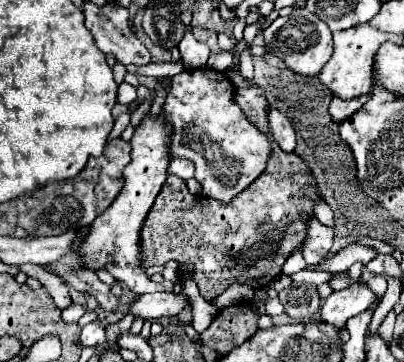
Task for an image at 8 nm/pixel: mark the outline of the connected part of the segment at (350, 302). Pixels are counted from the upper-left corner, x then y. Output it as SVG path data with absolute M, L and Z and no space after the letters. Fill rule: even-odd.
M353 282L353 286L349 286L347 290L333 292L329 298L325 298L319 316L323 322L339 328L339 340L345 344L349 340L349 332L345 330L347 320L365 312L373 302L375 294L369 290L369 286Z

